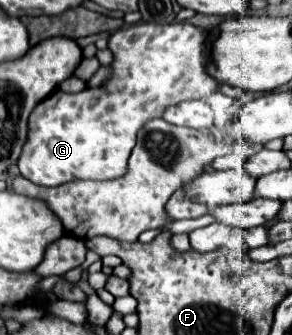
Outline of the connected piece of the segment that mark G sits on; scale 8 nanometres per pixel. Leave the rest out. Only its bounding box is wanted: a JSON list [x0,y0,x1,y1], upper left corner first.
[19,23,219,187]

